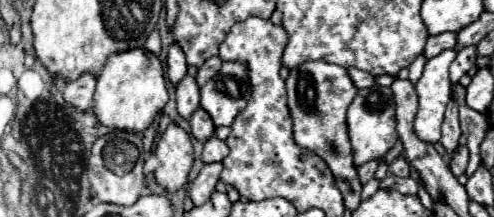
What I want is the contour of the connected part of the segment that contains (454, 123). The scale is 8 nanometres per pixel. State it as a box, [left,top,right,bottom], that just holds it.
[441,97,461,159]

